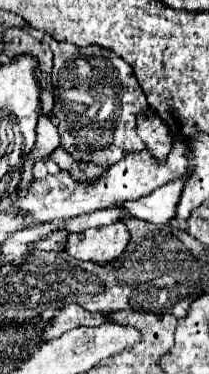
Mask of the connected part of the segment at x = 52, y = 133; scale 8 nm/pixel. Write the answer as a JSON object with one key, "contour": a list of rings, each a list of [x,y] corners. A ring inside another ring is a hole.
{"contour":[[[41,111],[39,113],[39,123],[37,123],[37,141],[35,141],[35,147],[29,153],[29,157],[33,161],[49,159],[49,155],[57,147],[59,147],[59,131],[57,131],[53,119]]]}

